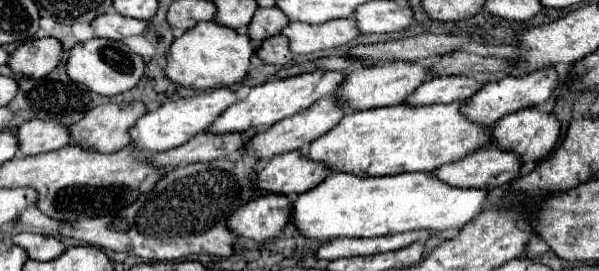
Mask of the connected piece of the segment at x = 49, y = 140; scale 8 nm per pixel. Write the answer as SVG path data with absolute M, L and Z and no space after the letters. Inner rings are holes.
M27 121L17 129L17 143L23 155L39 155L69 145L69 131L53 121Z

